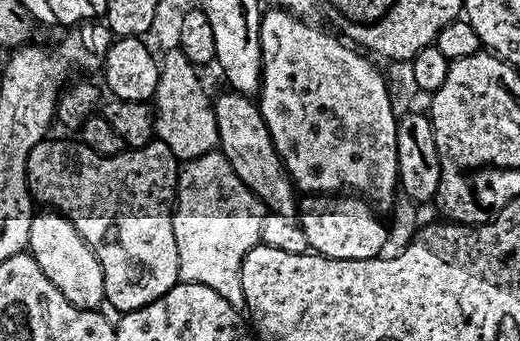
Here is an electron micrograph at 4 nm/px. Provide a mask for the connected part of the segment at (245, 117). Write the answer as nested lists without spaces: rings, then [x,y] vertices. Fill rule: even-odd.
[[[224,92],[212,99],[215,120],[217,121],[217,145],[219,153],[235,168],[235,176],[251,188],[272,213],[293,218],[299,210],[299,198],[295,193],[292,178],[281,162],[277,149],[269,135],[258,103],[252,97],[236,92]]]

